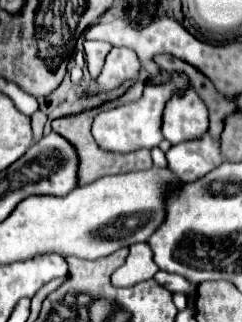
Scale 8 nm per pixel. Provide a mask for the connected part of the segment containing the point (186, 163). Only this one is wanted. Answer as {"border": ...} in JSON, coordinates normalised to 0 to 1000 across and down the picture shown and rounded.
{"border":[[[864,416],[831,435],[723,447],[690,472],[690,503],[698,528],[731,540],[748,565],[798,565],[913,509],[905,447]]]}

